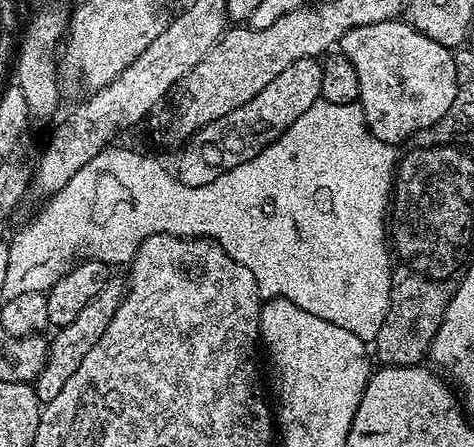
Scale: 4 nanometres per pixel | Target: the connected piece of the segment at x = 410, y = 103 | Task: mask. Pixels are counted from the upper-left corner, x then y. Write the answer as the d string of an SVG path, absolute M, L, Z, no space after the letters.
M391 19L350 29L350 33L341 37L338 47L346 57L350 57L350 61L354 61L354 69L358 69L358 81L362 85L359 104L364 109L368 128L374 137L378 137L378 141L403 144L422 129L442 121L450 105L454 105L458 84L454 73L453 52L438 45L438 41L430 41L430 37L418 33L418 29L411 27L407 21Z

